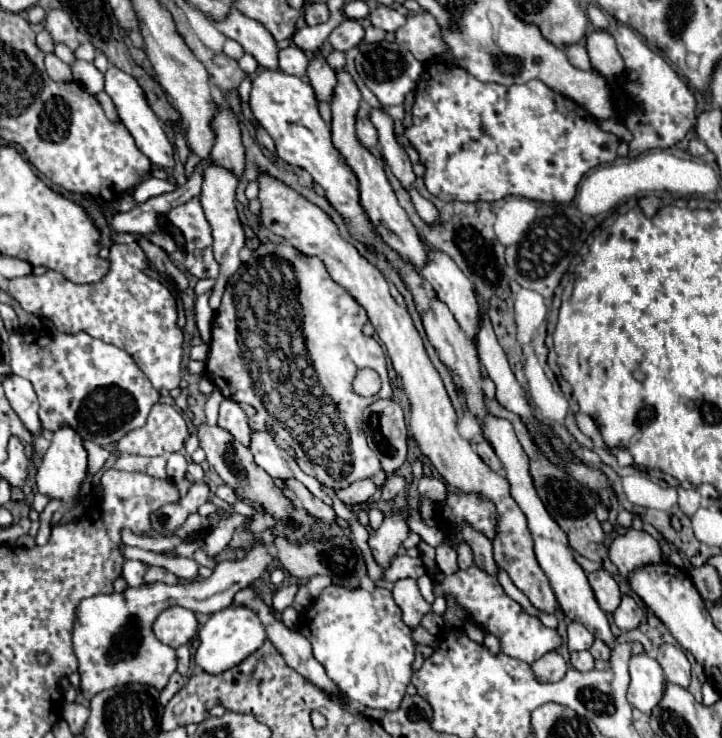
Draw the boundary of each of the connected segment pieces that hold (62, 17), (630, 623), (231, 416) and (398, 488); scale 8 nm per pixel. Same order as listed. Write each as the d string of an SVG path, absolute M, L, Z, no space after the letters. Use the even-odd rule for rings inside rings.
M62 9L48 11L48 15L44 19L44 29L52 35L56 45L64 43L72 51L76 51L76 47L80 47L80 33L76 31L76 27L66 11L62 11Z
M622 595L622 603L614 611L614 621L622 631L630 631L640 625L642 615L644 611L638 609L638 603L630 595Z
M224 399L220 405L220 417L218 425L226 431L230 431L242 445L250 443L250 425L244 411L238 407L236 401Z
M394 473L386 479L384 487L382 487L382 499L394 499L398 493L402 493L406 489L406 481L402 475Z

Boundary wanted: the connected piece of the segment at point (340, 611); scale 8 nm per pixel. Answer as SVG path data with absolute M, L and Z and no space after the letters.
M330 585L328 589L322 591L318 603L314 599L312 605L302 613L298 625L300 631L312 643L314 659L326 669L328 677L336 683L336 687L344 695L348 695L352 701L364 707L384 709L384 711L394 711L400 707L400 701L406 695L406 685L412 679L414 641L412 641L412 629L402 621L400 607L396 607L390 589L376 587L374 591L366 591L362 587L348 589L344 585Z

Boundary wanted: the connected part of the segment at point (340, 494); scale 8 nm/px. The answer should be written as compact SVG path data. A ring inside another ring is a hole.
M360 479L340 491L336 491L336 497L344 503L344 505L352 505L352 503L362 503L362 501L368 501L374 491L378 487L372 483L372 479Z

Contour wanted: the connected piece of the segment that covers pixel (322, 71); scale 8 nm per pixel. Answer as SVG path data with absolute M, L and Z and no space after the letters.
M322 55L310 61L308 79L314 89L316 99L332 103L332 95L334 95L334 87L336 87L336 73L328 67L328 63L324 61Z

